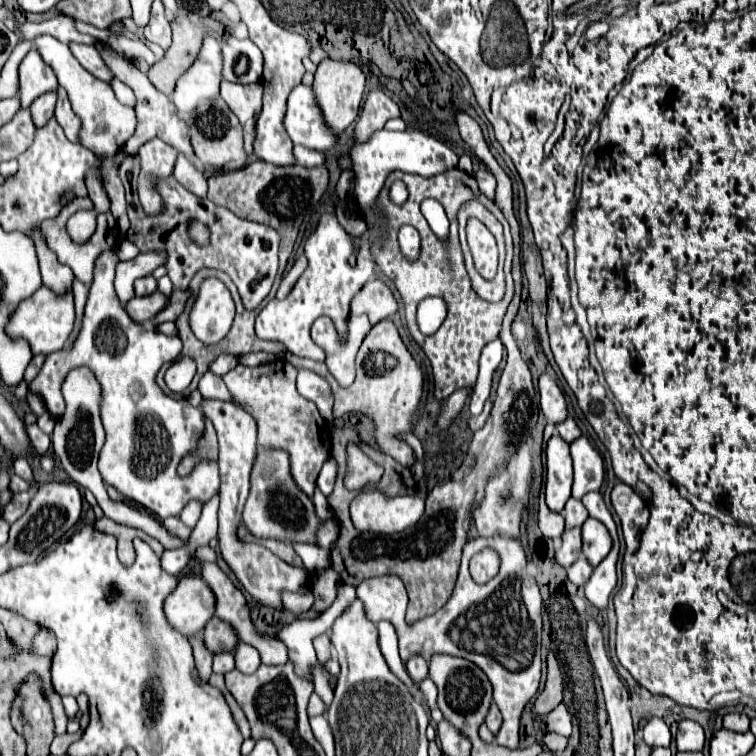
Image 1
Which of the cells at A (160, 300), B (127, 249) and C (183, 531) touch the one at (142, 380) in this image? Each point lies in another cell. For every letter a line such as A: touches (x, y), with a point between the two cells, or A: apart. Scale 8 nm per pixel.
A: touches (132, 318)
B: touches (116, 255)
C: touches (170, 515)

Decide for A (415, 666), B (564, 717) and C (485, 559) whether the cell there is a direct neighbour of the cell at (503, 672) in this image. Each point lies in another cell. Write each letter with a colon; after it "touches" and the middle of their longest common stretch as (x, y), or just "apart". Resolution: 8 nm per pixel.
A: touches (416, 655)
B: apart
C: touches (493, 576)

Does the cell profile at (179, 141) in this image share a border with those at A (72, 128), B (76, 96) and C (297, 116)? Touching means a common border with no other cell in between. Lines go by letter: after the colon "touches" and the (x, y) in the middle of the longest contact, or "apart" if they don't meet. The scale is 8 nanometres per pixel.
A: apart
B: touches (134, 129)
C: apart

